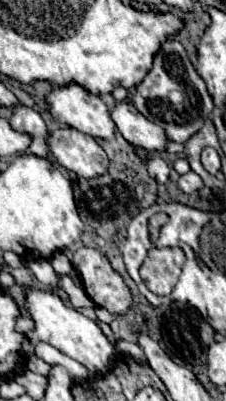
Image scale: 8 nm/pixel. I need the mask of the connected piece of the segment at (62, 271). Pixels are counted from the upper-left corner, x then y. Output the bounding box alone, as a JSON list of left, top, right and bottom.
[49,252,73,275]

